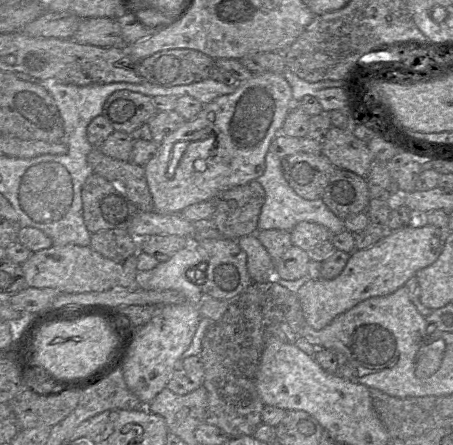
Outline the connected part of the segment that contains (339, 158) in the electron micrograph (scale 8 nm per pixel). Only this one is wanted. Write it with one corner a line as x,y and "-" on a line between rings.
331,127
322,141
322,153
336,169
344,169
365,177
373,163
367,143
352,133

